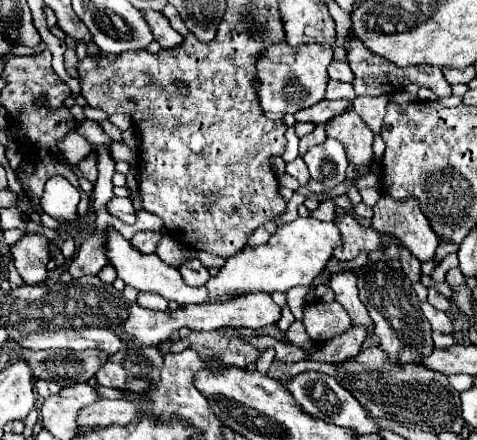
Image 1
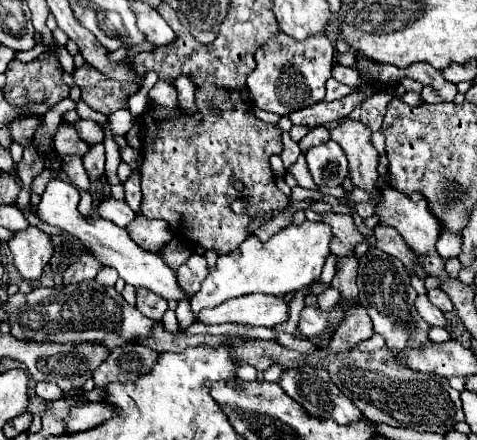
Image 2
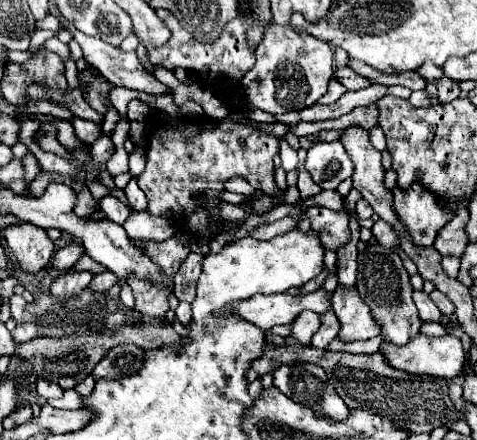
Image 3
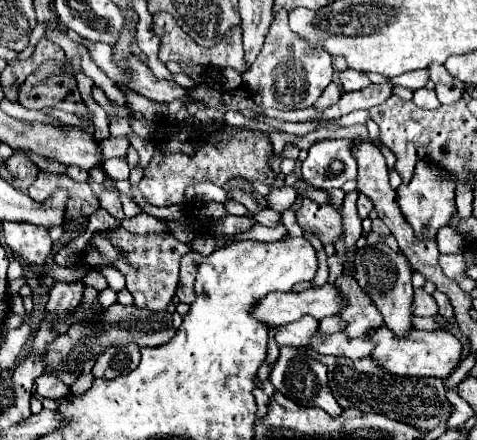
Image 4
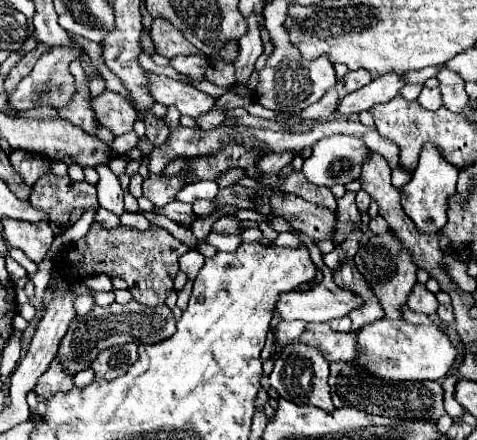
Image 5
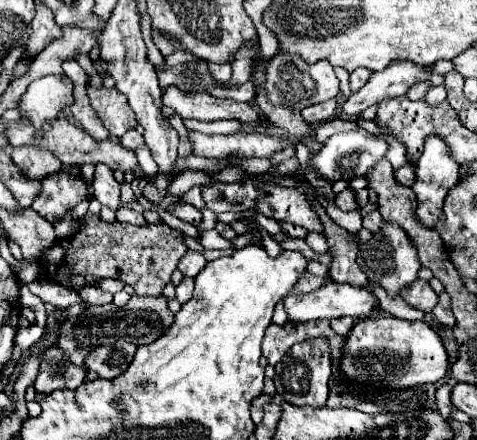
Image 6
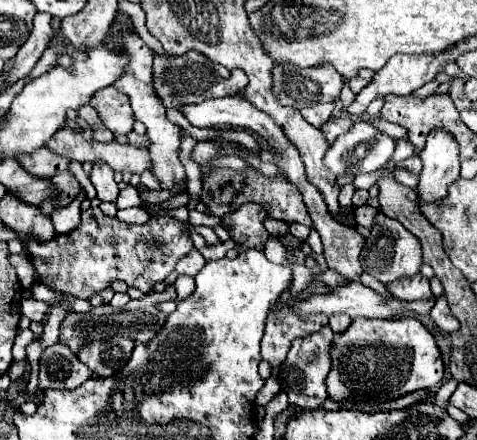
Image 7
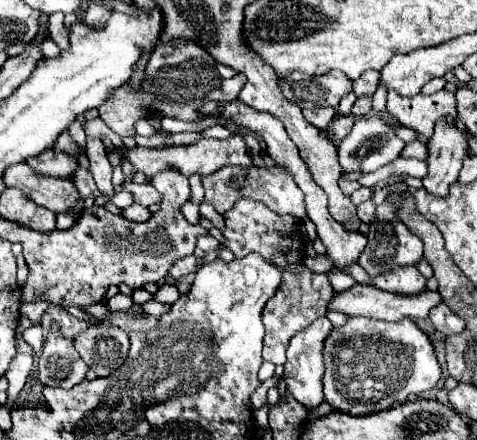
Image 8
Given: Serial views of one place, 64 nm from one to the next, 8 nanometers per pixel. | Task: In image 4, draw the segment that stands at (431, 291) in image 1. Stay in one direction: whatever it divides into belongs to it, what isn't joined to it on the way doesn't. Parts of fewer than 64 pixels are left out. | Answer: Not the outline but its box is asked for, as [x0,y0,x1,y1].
[434,290,452,318]

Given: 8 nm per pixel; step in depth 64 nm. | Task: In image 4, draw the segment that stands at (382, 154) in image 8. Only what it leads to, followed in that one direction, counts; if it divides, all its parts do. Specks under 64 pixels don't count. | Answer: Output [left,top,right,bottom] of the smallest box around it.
[302,138,358,190]

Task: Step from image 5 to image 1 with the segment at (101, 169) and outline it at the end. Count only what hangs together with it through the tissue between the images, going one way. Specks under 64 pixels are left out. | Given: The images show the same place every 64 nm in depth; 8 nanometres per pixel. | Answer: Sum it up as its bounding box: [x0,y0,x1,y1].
[106,198,136,224]

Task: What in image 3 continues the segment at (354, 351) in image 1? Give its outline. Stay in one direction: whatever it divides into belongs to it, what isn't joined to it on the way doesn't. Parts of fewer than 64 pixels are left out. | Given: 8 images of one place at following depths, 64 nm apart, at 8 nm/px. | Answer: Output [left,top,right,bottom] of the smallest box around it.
[332,284,380,342]

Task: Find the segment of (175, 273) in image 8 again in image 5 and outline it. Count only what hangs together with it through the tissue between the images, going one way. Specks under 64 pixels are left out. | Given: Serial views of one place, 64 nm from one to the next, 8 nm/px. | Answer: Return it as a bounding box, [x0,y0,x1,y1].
[180,250,204,280]

